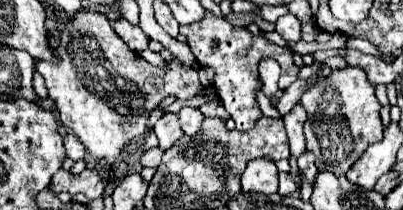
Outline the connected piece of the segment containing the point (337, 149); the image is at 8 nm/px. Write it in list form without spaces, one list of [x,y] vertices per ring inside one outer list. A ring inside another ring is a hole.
[[[348,67],[344,71],[334,71],[322,83],[310,87],[302,95],[302,107],[308,113],[304,123],[306,149],[316,157],[314,165],[318,171],[334,171],[334,175],[344,175],[360,157],[370,143],[382,141],[382,121],[380,103],[374,95],[374,87],[368,83],[366,73],[360,67]]]

